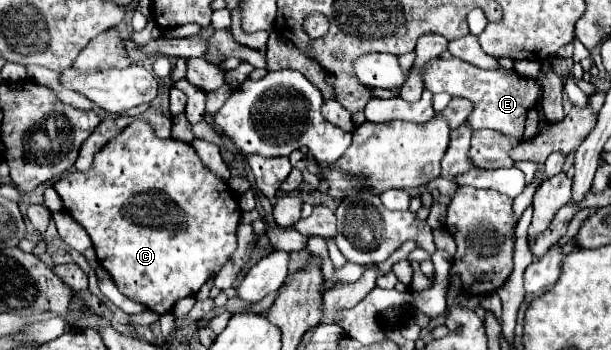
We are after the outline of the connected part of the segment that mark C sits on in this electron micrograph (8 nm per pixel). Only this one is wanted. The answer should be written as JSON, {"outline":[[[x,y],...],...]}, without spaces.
{"outline":[[[133,121],[111,139],[95,155],[89,171],[69,173],[53,187],[63,201],[63,211],[91,235],[97,259],[119,291],[159,315],[171,311],[179,299],[193,297],[209,279],[209,273],[219,273],[237,247],[235,231],[241,219],[237,195],[201,163],[189,143],[159,139],[143,121]]]}

